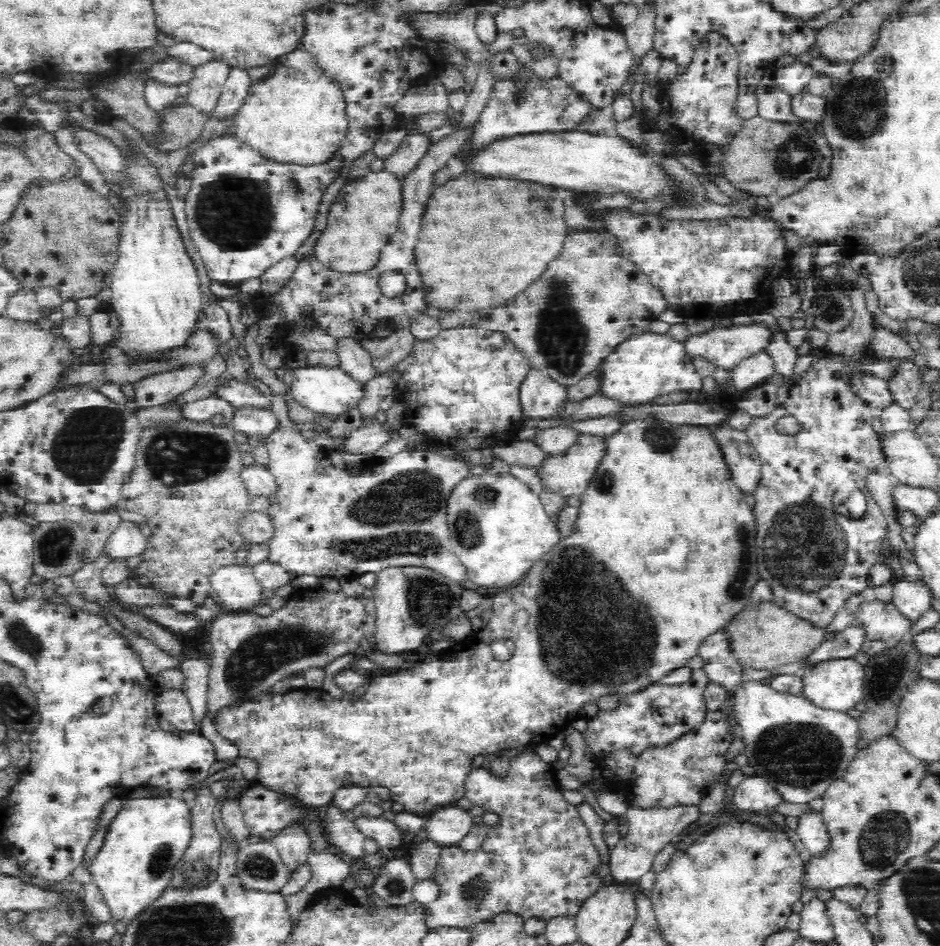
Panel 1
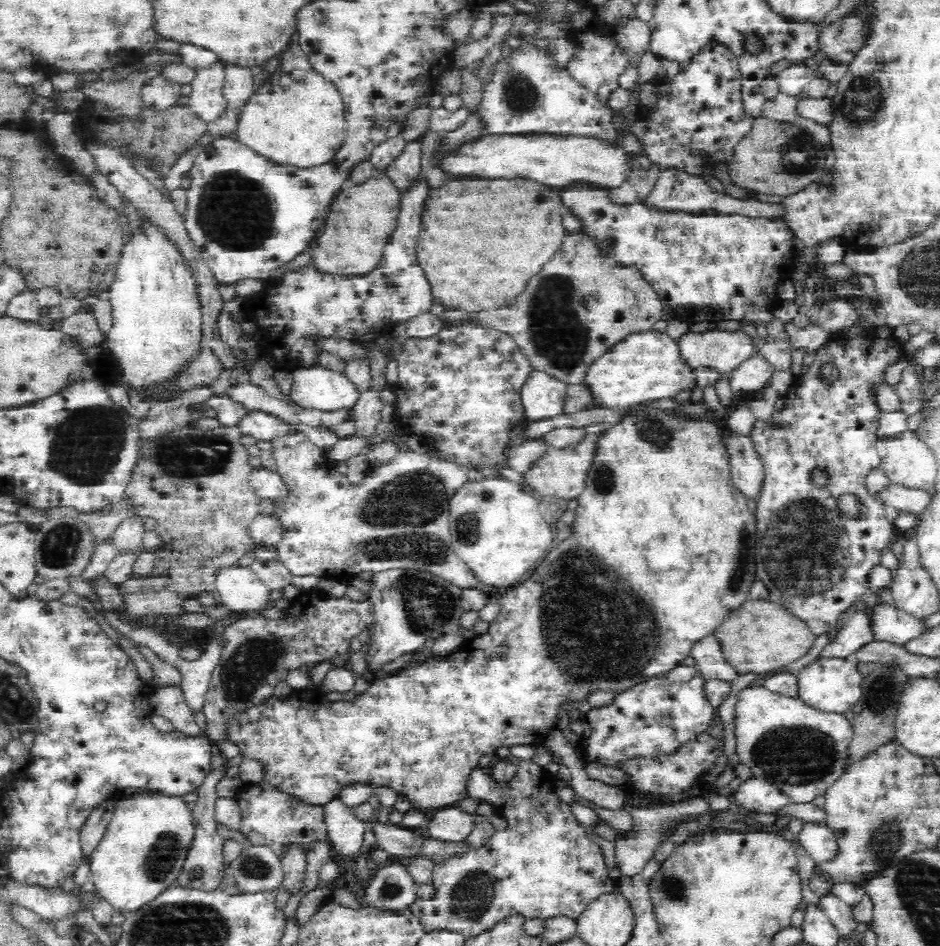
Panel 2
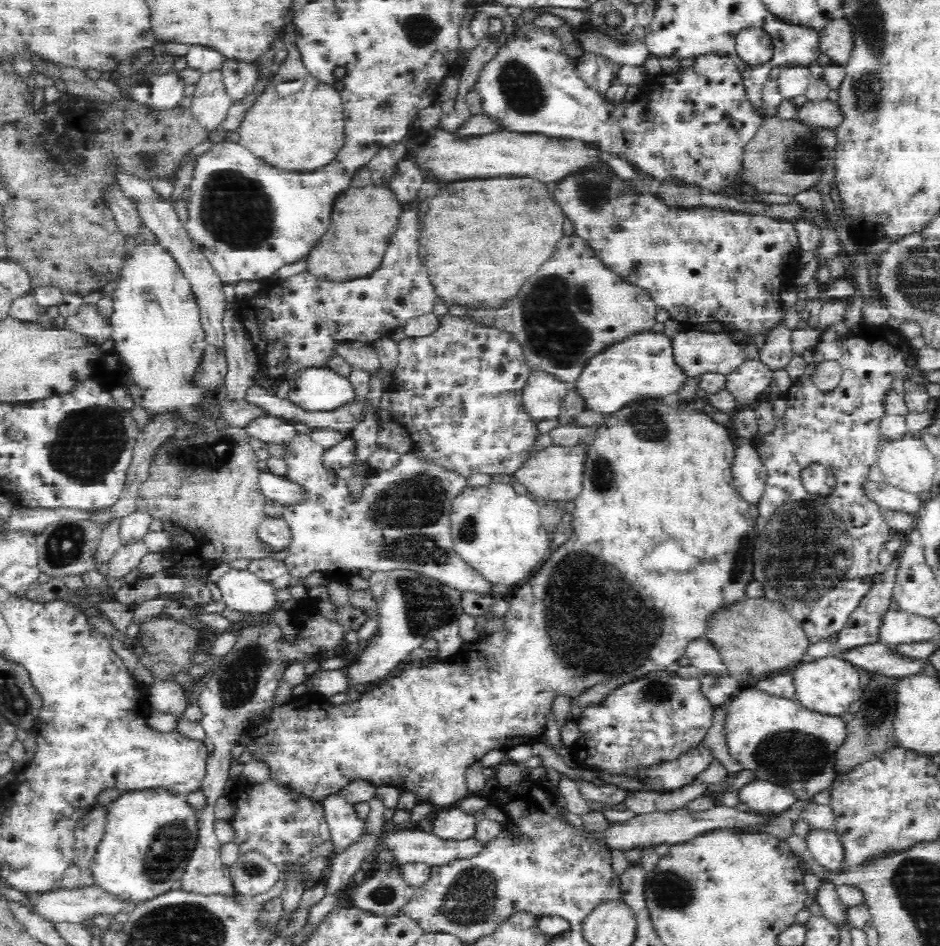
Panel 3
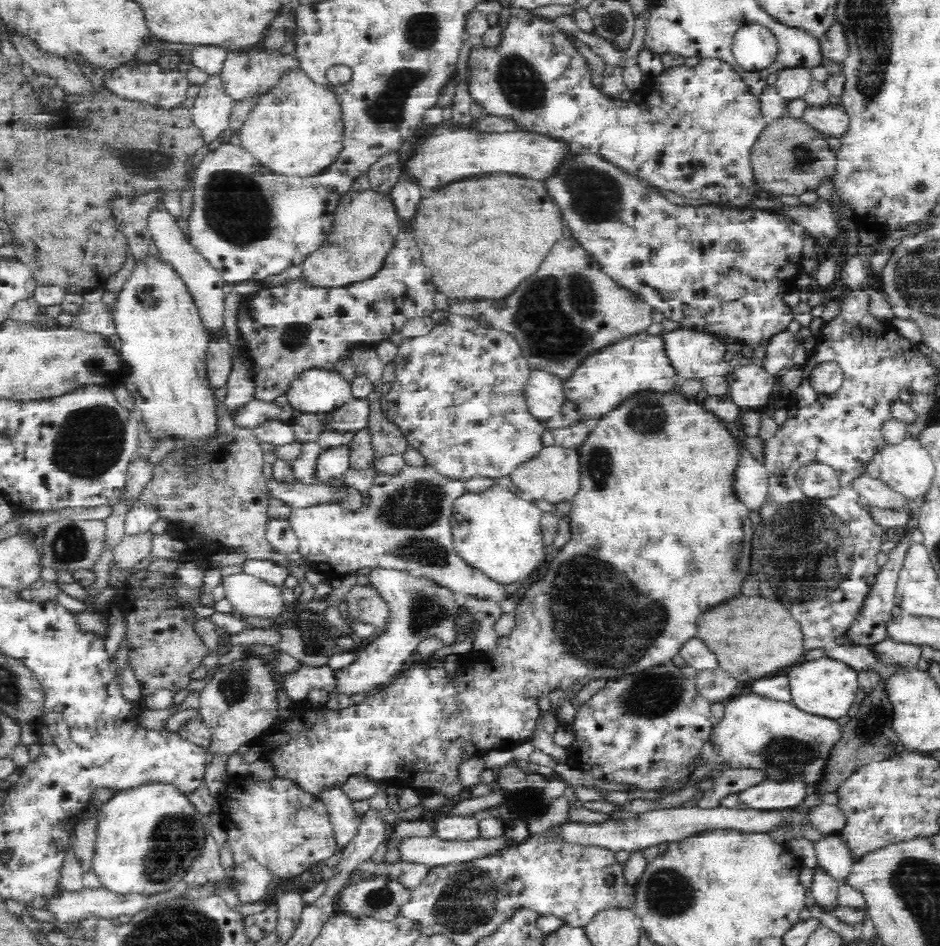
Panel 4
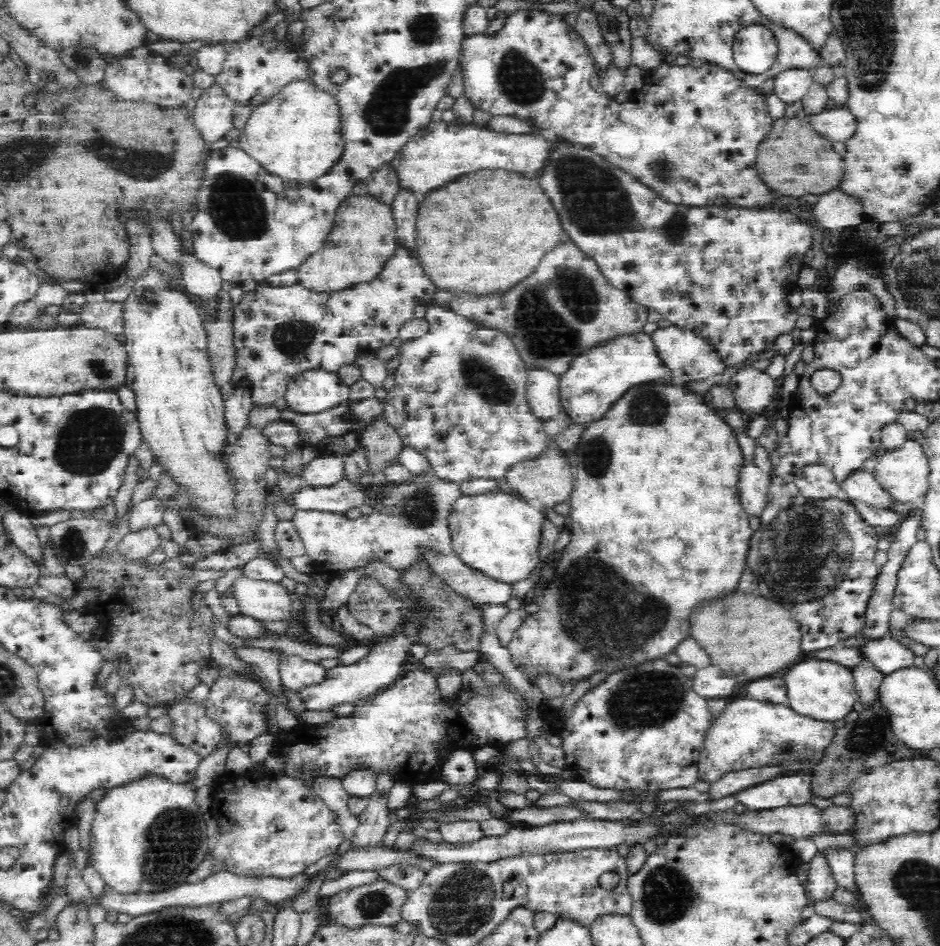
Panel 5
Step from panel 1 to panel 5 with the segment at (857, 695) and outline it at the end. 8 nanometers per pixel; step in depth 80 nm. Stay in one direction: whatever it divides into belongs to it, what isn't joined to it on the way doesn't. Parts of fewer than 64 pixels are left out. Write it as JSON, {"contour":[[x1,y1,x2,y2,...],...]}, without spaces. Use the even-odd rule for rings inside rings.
{"contour":[[814,657,792,665,784,675,790,707,804,716,823,722,844,719,858,699,852,669,840,663]]}

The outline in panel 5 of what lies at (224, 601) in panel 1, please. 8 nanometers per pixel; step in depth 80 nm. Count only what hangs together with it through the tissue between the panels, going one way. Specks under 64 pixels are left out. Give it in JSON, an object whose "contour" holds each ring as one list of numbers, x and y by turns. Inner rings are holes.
{"contour":[[242,575,232,582,230,590,240,615,258,621,284,621,290,618,294,596,290,596,280,583,253,580]]}

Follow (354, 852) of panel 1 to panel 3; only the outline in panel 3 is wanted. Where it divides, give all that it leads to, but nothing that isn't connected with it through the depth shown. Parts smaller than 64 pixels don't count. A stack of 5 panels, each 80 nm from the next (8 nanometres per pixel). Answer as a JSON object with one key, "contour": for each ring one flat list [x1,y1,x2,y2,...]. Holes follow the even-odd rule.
{"contour":[[336,793,321,802,333,842,334,854,342,853,348,846,356,844,363,834,365,821,341,794]]}

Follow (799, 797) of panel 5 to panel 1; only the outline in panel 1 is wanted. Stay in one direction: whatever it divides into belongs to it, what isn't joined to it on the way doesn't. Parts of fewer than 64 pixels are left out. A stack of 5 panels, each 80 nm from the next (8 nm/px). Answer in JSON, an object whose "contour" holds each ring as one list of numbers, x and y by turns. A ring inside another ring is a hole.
{"contour":[[754,774,744,777,743,781,734,787,733,802,744,812,768,816,780,801,782,800,779,794,765,776]]}

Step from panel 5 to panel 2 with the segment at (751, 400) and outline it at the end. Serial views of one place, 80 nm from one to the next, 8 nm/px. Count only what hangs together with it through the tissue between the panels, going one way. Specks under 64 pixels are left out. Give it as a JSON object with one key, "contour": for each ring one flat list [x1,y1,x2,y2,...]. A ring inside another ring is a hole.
{"contour":[[754,355,741,362,727,374,734,396,754,394,766,386,774,372,772,363,762,355]]}

